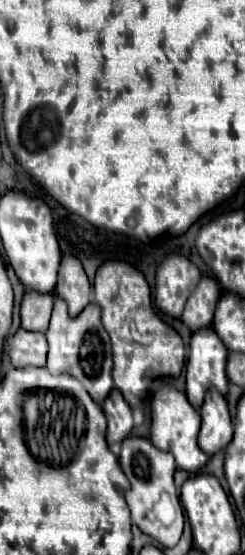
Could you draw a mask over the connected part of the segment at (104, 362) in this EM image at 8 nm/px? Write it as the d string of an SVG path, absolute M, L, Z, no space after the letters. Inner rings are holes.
M54 296L54 312L50 320L50 328L46 332L48 338L48 370L52 374L72 374L76 380L82 382L86 392L92 396L96 404L102 404L104 398L112 390L112 348L110 348L110 338L108 332L102 326L100 318L100 306L90 304L82 310L80 316L70 318L64 306L64 300Z

